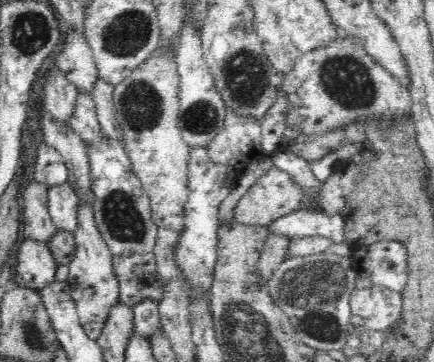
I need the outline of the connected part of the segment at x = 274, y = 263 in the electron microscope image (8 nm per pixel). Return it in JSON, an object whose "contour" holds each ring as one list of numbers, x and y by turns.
{"contour":[[269,233,265,241,262,254,255,266,255,274,261,282,268,282,273,272,287,259,287,246,291,238]]}

